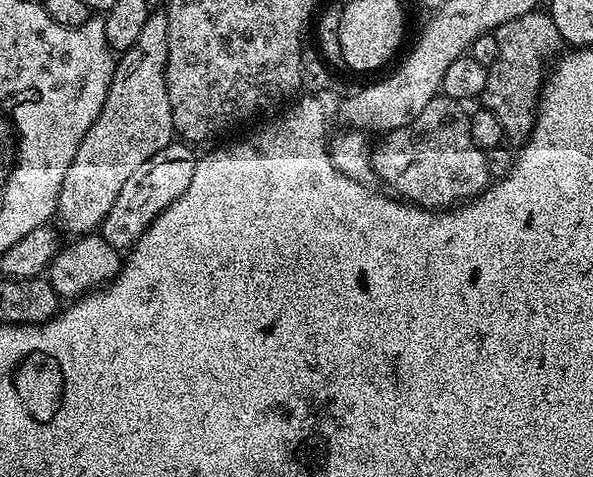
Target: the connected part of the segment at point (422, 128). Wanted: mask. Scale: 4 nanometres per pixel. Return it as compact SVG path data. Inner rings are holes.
M437 94L412 123L393 128L391 132L381 135L377 144L375 141L370 152L371 175L376 175L378 179L389 184L397 197L422 208L447 210L453 205L459 206L479 196L490 183L488 158L485 149L479 148L474 138L470 138L470 112L464 108L467 107L461 101Z

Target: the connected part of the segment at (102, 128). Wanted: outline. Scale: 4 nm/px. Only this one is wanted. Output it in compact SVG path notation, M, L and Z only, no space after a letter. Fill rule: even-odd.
M149 11L134 46L119 53L112 69L106 102L102 102L102 110L98 118L94 118L94 126L86 130L86 138L82 138L82 146L78 146L78 152L63 179L56 218L70 235L93 233L107 216L133 171L173 142L170 94L166 86L169 50L167 11Z

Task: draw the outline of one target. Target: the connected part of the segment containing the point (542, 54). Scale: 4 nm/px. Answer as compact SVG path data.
M543 10L527 12L518 18L510 18L510 22L502 22L494 35L498 38L498 58L488 69L486 90L482 90L478 100L482 107L494 114L494 118L498 118L498 122L502 122L505 137L513 140L513 145L519 146L532 133L536 121L536 109L540 106L544 91L548 56L555 57L561 51L562 41L558 26L554 26L551 15Z

